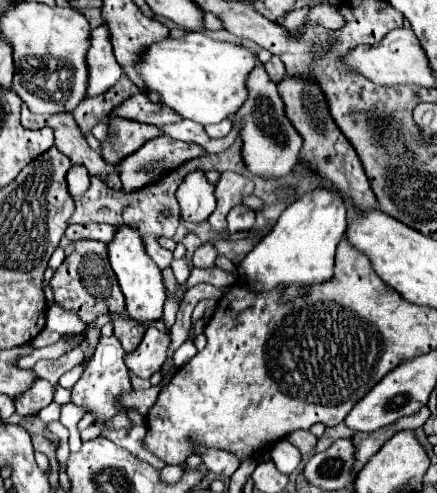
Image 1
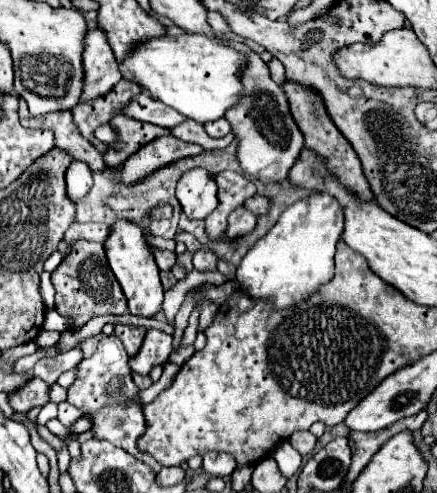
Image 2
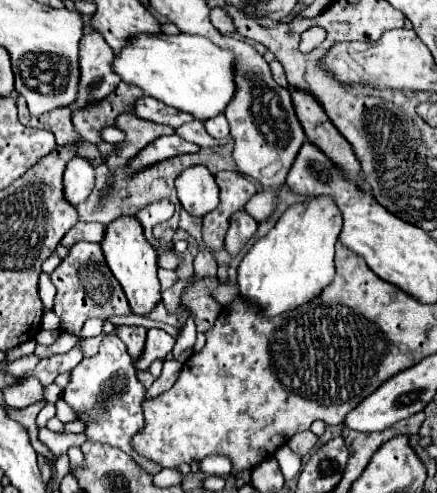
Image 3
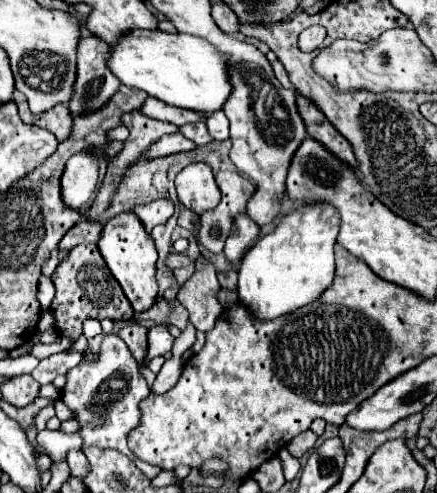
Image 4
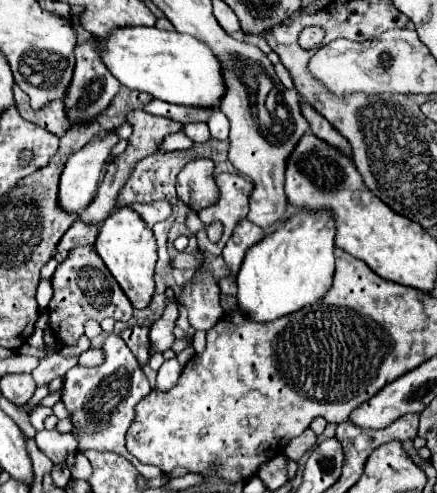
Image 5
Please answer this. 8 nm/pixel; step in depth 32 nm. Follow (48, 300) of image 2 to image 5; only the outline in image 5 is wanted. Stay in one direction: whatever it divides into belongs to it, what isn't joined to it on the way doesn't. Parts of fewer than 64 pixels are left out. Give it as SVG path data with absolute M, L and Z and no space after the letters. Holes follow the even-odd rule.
M40 280L36 292L36 300L40 310L46 306L46 301L52 298L53 288L50 280Z

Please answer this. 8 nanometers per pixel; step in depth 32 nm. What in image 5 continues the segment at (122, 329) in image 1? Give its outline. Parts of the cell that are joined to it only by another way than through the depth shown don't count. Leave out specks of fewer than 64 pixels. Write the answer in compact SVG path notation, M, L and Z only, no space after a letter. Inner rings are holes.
M132 326L126 328L122 334L122 340L128 344L128 348L134 352L140 366L146 366L150 360L150 338L146 326Z

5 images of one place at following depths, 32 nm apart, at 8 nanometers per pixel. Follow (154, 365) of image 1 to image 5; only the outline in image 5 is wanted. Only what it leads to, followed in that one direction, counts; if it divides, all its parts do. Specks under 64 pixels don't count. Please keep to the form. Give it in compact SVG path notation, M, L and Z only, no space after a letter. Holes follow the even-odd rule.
M170 302L166 308L164 308L164 314L160 316L160 320L156 320L152 326L150 326L150 342L152 342L152 350L158 350L158 352L164 352L168 350L172 344L174 344L174 322L178 318L178 308L176 308L176 302Z

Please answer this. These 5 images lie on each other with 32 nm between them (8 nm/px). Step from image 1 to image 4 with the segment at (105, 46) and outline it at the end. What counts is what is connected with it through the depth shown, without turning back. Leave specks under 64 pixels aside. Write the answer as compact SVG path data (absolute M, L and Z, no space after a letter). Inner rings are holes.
M98 36L82 38L78 44L76 82L68 102L72 118L104 108L120 88L120 82L104 64L104 52L108 52L108 48L104 48Z

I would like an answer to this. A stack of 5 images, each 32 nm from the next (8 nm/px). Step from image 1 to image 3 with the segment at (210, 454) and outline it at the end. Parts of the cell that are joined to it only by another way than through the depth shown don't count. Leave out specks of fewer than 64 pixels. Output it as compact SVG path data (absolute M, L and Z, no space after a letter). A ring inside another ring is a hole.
M208 456L200 463L200 470L207 475L226 476L230 474L230 460L226 456Z

